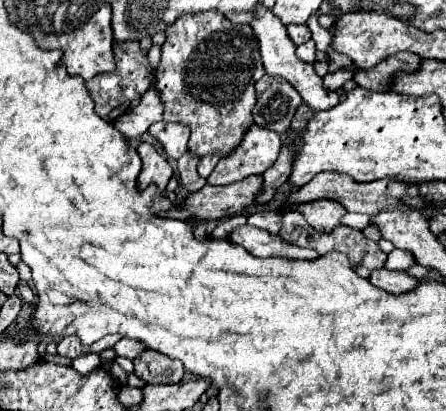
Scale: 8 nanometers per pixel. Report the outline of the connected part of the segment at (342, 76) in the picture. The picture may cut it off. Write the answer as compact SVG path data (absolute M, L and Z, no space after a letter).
M339 69L337 73L327 73L327 75L323 77L323 83L325 83L327 89L331 89L331 91L339 91L339 89L343 87L343 83L349 81L349 79L353 79L353 71Z

